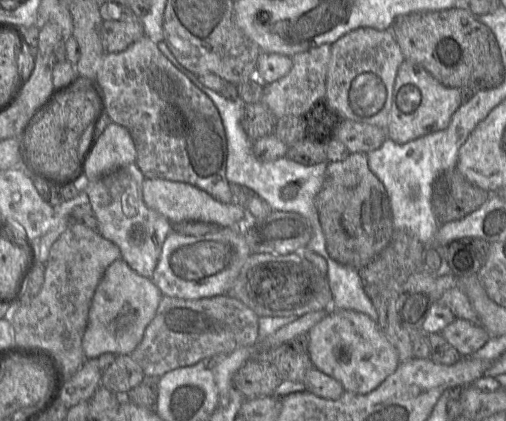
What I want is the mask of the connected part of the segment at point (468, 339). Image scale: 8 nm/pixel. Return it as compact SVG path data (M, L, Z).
M455 318L440 334L462 357L471 356L490 338L479 323L461 318Z

